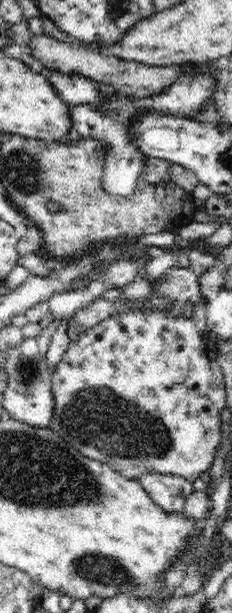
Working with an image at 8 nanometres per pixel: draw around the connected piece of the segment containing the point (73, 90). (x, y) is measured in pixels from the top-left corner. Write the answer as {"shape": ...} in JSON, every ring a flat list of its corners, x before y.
{"shape":[[46,74,52,84,60,91,60,96,68,104,99,104,103,98,98,94,97,84,76,76,60,76,60,74]]}

